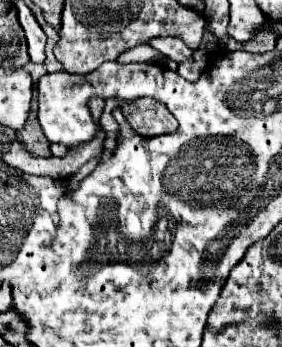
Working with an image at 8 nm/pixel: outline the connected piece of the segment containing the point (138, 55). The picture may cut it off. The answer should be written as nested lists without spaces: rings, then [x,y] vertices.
[[[140,45],[138,49],[130,49],[126,51],[118,61],[128,63],[128,61],[154,61],[154,49],[150,45]]]

